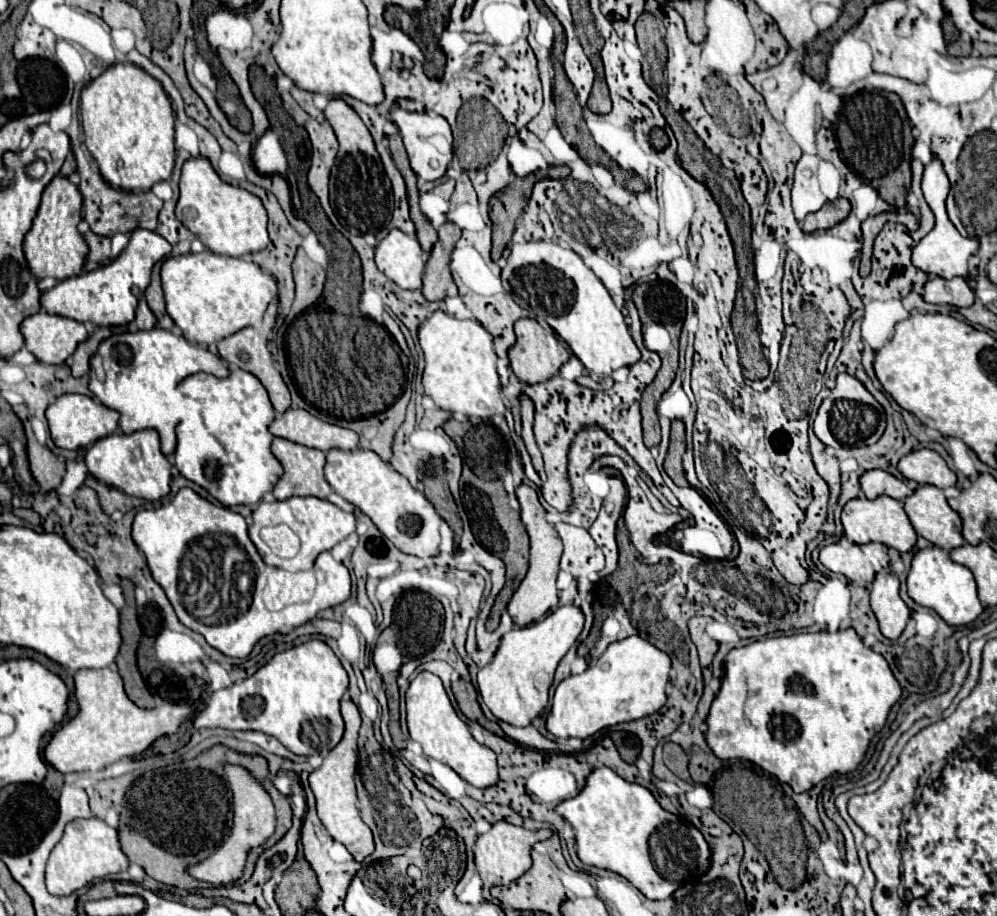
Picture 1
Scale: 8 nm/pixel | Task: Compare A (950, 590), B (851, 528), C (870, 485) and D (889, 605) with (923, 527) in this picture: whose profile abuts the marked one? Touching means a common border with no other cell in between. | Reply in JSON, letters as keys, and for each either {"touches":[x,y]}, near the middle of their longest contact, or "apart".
{"A":{"touches":[941,548]},"B":{"touches":[909,519]},"C":{"touches":[908,495]},"D":"apart"}

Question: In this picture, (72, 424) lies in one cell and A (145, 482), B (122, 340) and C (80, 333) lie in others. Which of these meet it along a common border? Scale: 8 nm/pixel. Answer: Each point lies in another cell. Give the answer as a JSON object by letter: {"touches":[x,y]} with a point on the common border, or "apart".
{"A":{"touches":[100,439]},"B":{"touches":[110,409]},"C":"apart"}

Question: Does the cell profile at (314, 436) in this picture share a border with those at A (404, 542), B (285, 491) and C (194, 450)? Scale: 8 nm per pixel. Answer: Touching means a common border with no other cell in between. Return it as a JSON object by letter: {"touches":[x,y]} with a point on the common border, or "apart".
{"A":{"touches":[342,448]},"B":{"touches":[300,443]},"C":{"touches":[269,425]}}

